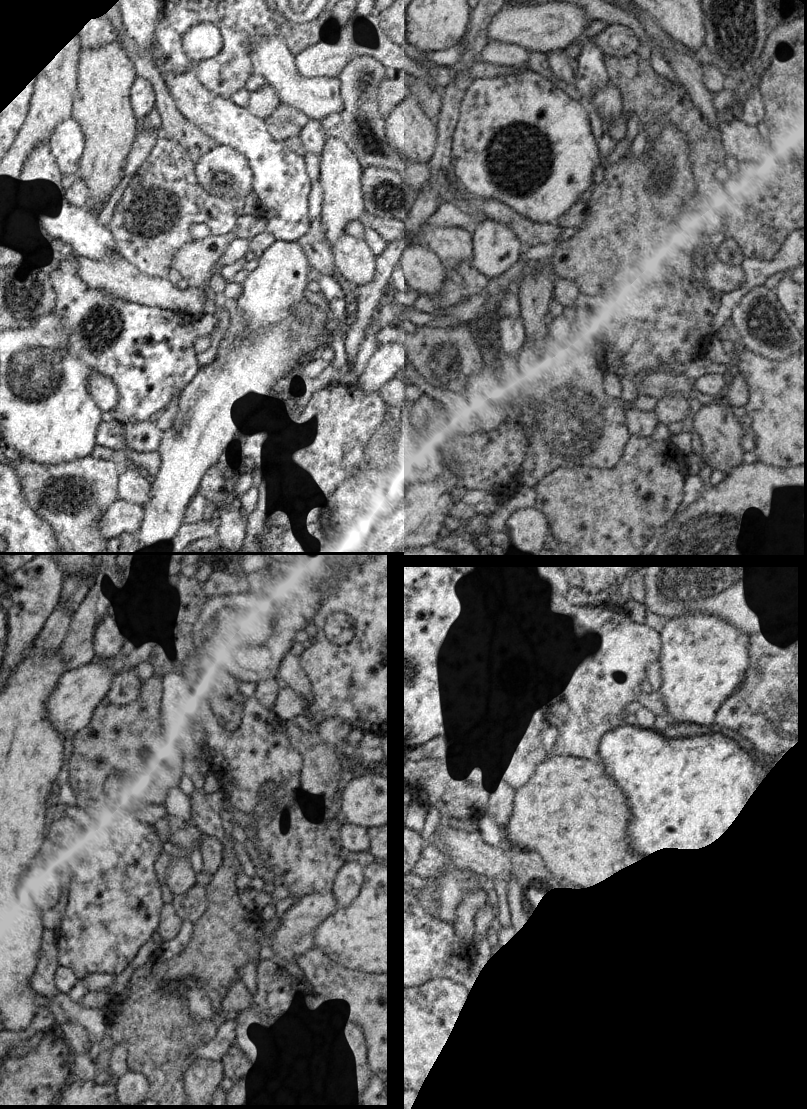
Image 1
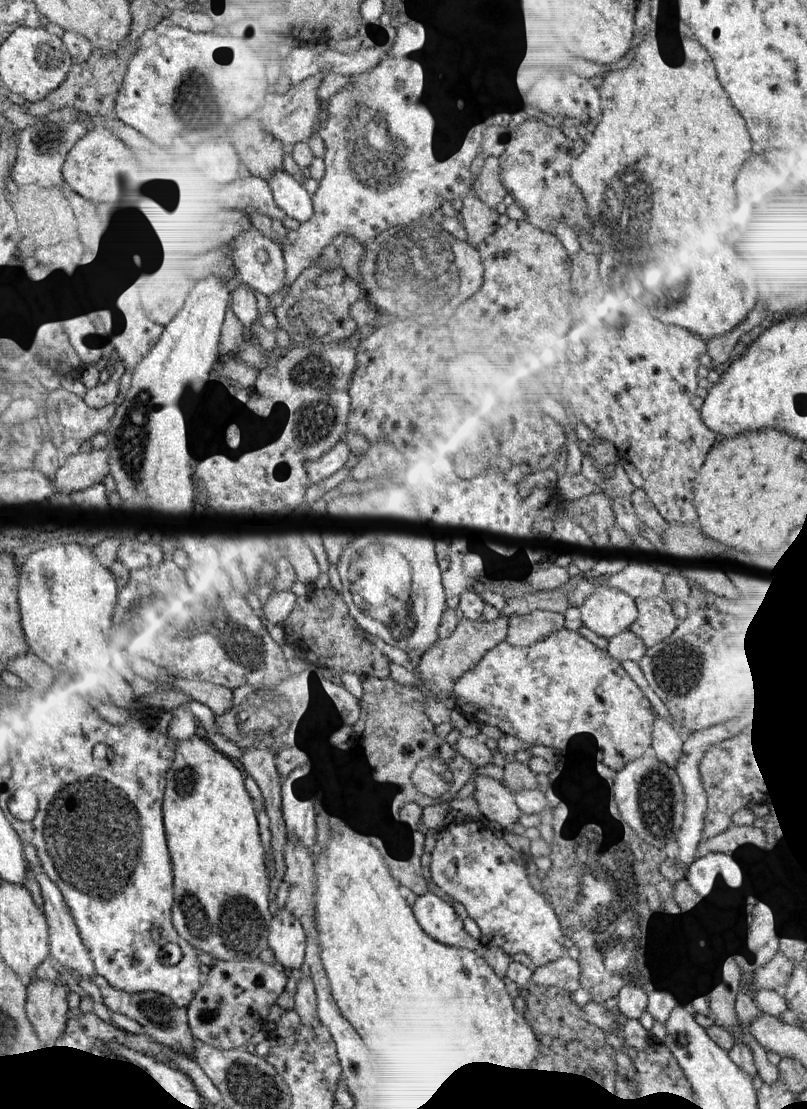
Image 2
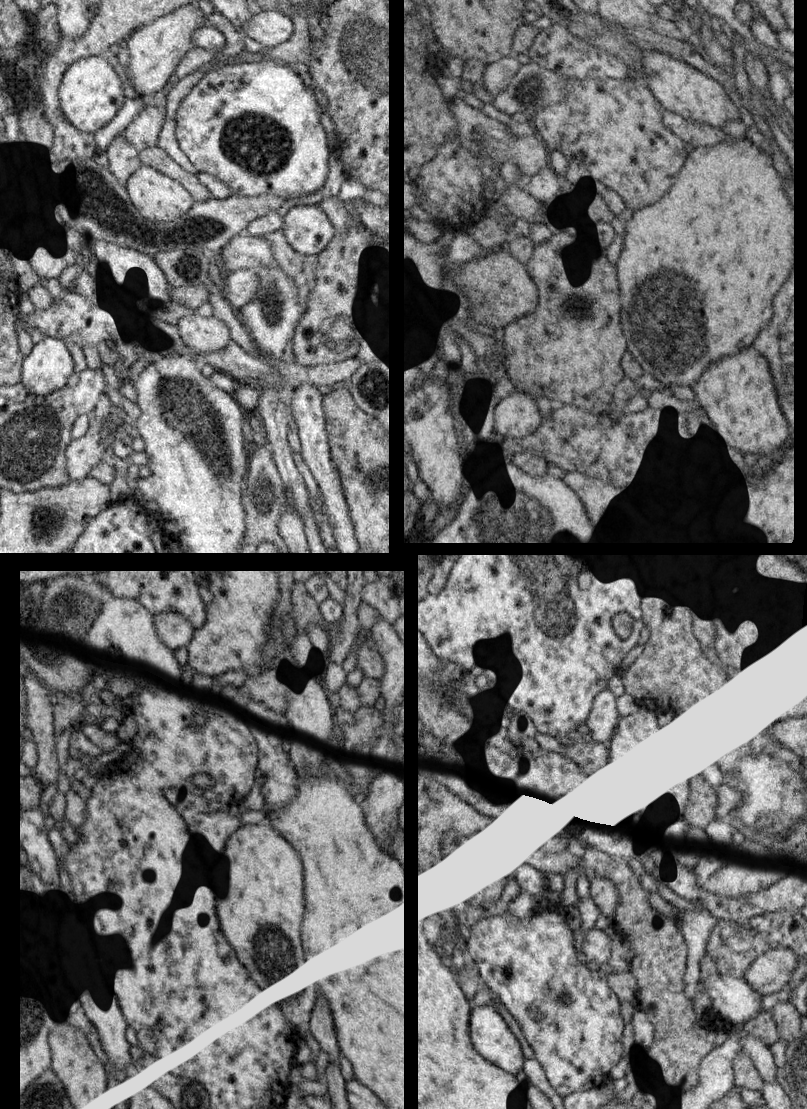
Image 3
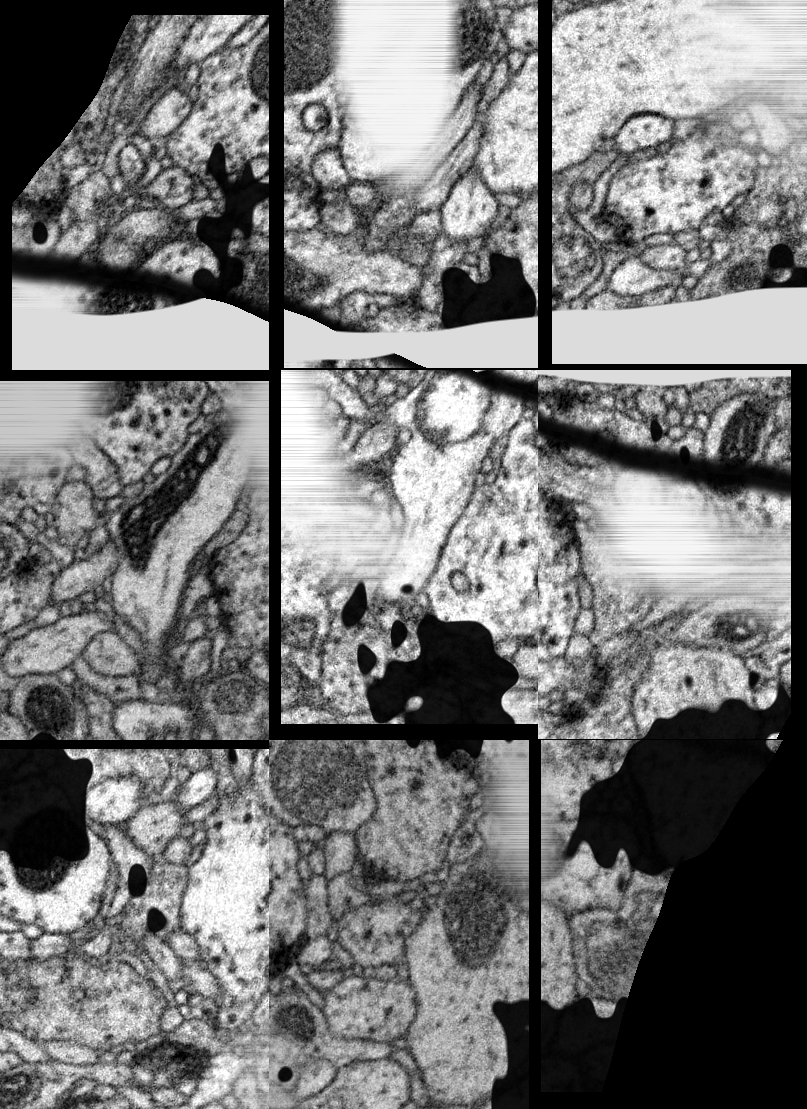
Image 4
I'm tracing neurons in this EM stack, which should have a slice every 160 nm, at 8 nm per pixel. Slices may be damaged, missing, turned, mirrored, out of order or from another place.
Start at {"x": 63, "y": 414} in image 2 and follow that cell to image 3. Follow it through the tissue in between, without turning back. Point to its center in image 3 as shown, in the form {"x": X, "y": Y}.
{"x": 84, "y": 454}

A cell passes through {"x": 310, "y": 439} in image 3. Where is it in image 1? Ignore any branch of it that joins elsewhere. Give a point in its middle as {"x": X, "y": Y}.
{"x": 388, "y": 361}

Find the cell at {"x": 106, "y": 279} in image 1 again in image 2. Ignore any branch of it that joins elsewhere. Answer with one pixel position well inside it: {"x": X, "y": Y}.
{"x": 83, "y": 471}

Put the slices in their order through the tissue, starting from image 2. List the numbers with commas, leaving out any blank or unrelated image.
2, 4, 1, 3

